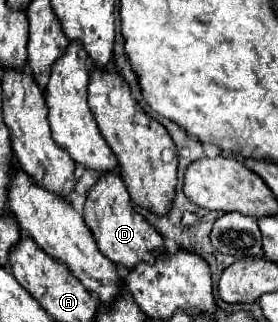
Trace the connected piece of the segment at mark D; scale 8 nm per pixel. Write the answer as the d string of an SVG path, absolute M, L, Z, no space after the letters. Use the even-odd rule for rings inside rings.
M107 171L101 173L97 183L91 187L91 191L87 193L85 199L85 213L83 219L87 223L87 227L91 229L99 251L111 259L113 263L119 263L125 269L135 267L139 261L155 261L155 255L151 255L151 251L161 253L165 251L163 239L161 235L155 231L155 227L151 227L135 209L131 203L131 197L119 177L117 171Z

